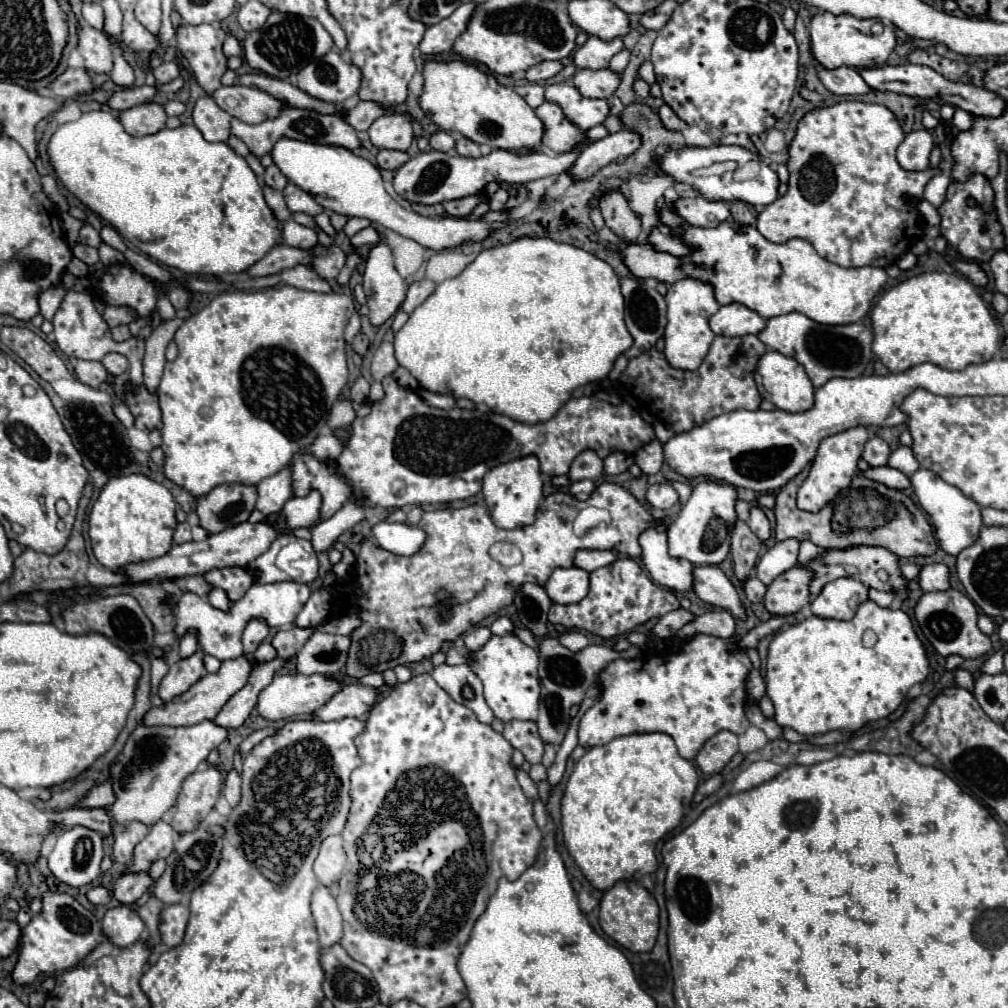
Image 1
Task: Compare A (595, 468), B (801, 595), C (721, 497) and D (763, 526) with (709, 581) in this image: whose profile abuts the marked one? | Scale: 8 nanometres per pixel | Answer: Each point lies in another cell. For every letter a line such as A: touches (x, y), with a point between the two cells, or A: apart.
A: apart
B: apart
C: touches (706, 564)
D: apart

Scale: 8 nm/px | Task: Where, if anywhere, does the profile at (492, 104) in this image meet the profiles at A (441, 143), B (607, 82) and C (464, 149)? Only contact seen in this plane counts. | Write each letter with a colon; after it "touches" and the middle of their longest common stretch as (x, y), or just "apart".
A: touches (444, 130)
B: apart
C: touches (470, 139)

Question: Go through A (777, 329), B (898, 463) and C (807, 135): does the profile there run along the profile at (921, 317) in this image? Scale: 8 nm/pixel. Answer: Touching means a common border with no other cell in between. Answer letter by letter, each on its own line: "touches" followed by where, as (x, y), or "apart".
A: touches (872, 340)
B: apart
C: apart

